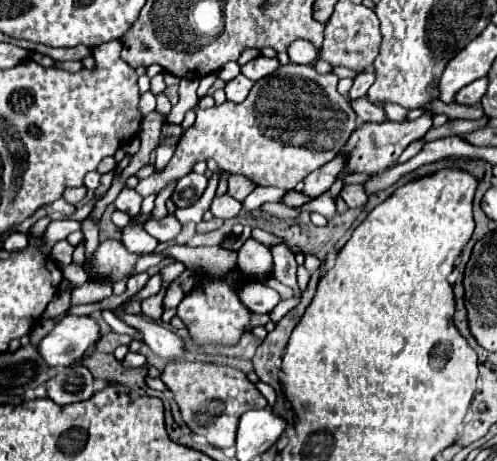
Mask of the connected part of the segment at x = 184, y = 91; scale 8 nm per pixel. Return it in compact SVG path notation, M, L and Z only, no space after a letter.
M181 79L179 83L179 101L170 116L168 116L168 122L172 124L180 124L184 120L184 114L188 110L192 110L194 106L198 106L198 96L196 96L196 88L199 87L199 80L194 79Z

